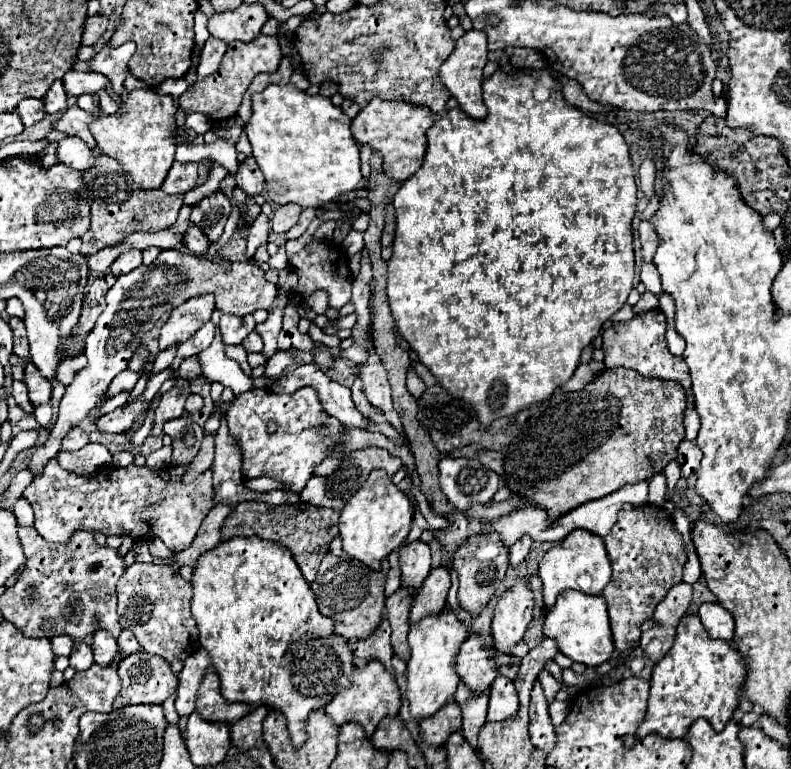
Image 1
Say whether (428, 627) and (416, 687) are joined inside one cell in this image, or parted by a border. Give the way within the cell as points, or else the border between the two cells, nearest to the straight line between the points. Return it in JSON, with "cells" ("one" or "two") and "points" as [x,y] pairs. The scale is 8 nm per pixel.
{"cells":"one","points":[[417,686]]}

